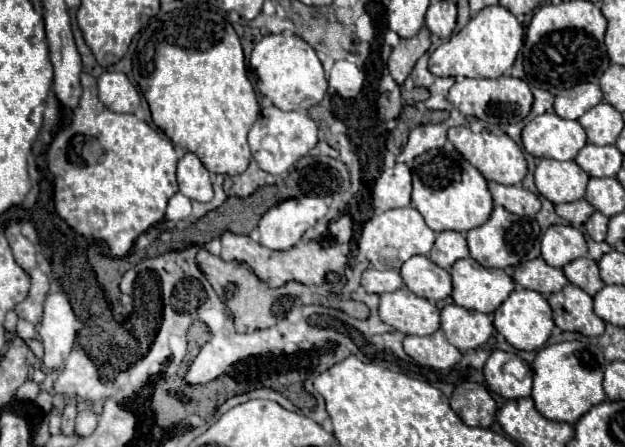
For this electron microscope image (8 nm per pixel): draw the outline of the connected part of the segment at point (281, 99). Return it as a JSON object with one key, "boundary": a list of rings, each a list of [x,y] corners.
{"boundary":[[[280,33],[262,37],[254,45],[254,51],[250,55],[250,67],[256,71],[258,91],[282,111],[296,111],[296,107],[306,111],[312,105],[320,103],[328,89],[320,59],[316,57],[314,49],[296,35]]]}

